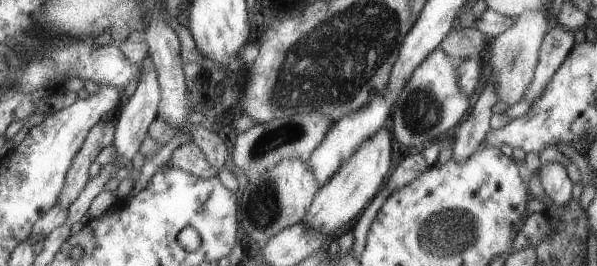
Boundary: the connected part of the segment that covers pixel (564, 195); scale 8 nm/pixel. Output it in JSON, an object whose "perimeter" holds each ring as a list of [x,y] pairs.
{"perimeter":[[[557,162],[542,163],[538,169],[539,181],[544,192],[555,205],[563,205],[567,200],[572,198],[572,183],[567,178],[565,168]]]}

